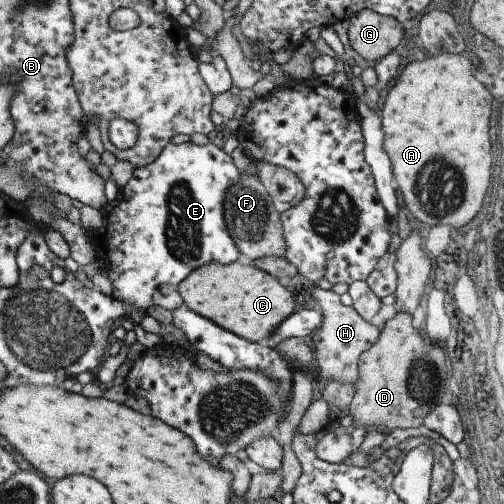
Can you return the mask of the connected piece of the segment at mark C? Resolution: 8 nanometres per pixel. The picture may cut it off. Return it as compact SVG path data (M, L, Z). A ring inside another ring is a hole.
M237 261L226 265L209 262L191 270L178 284L177 294L181 297L183 305L187 306L191 312L207 318L209 322L217 324L223 330L232 332L254 343L264 342L264 339L272 334L276 326L281 324L295 308L294 298L291 292L285 289L284 283L255 268L251 263L240 265Z

